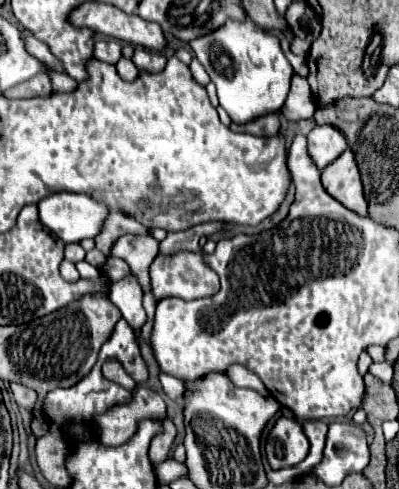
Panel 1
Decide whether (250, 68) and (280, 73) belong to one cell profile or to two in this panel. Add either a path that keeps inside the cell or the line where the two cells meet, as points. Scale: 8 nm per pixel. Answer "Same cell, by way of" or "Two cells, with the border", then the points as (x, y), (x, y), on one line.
Same cell, by way of (278, 74)

